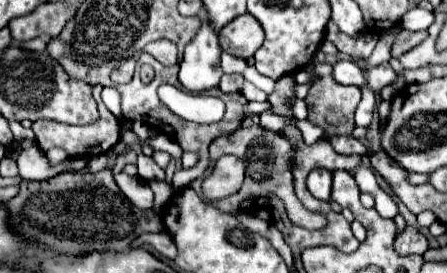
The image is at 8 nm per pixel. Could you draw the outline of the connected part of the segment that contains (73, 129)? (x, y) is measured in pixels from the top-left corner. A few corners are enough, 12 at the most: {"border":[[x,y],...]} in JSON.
{"border":[[93,87],[99,119],[91,125],[35,121],[43,151],[71,157],[97,157],[121,139],[119,119]]}

